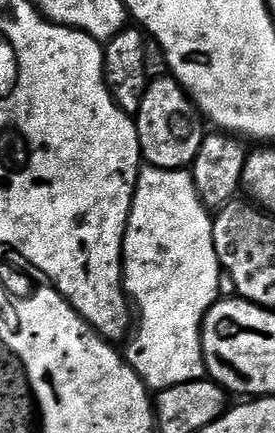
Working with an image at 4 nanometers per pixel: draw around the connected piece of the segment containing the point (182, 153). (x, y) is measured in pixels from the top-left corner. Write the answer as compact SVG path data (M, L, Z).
M166 76L147 83L147 91L141 100L141 108L135 118L139 130L139 143L146 165L166 170L186 170L194 162L205 137L204 123L186 90Z

